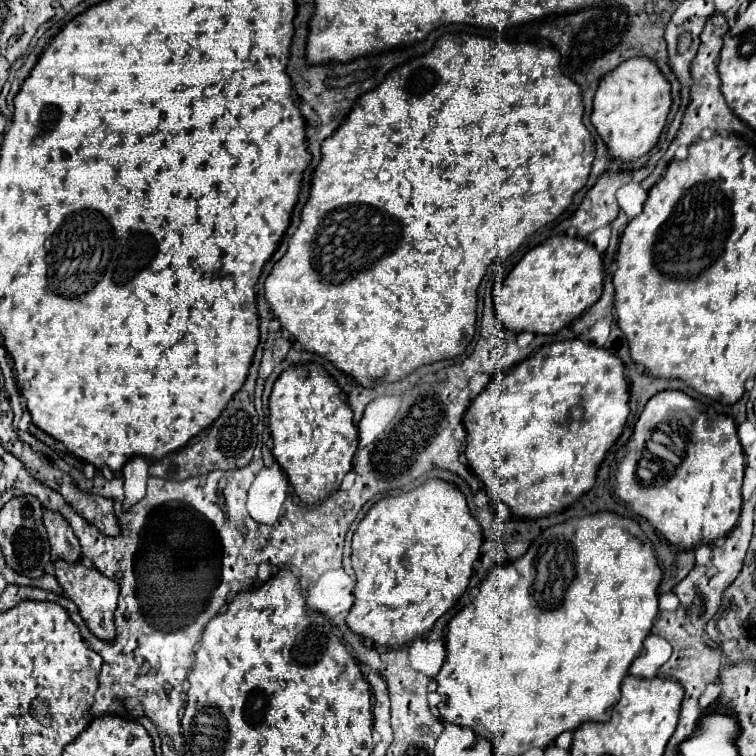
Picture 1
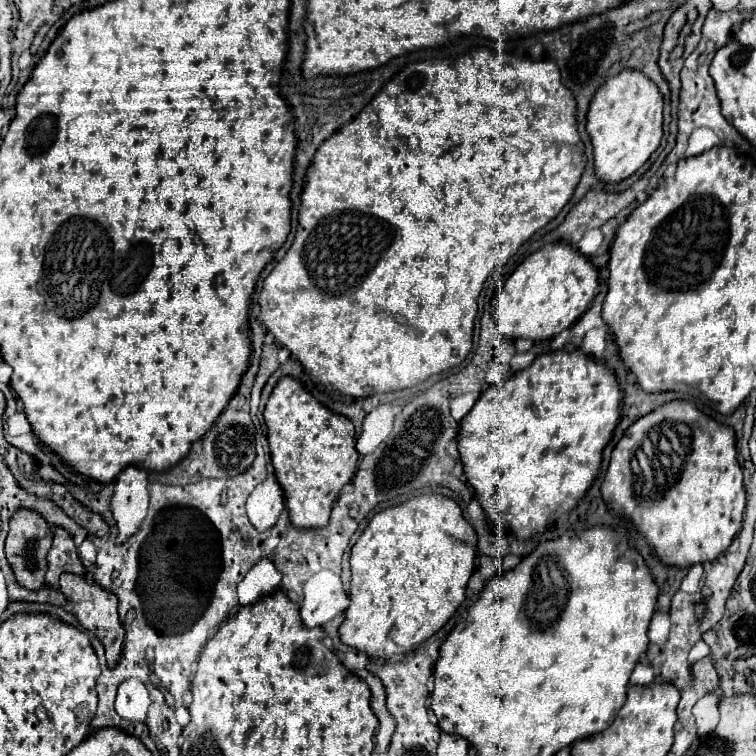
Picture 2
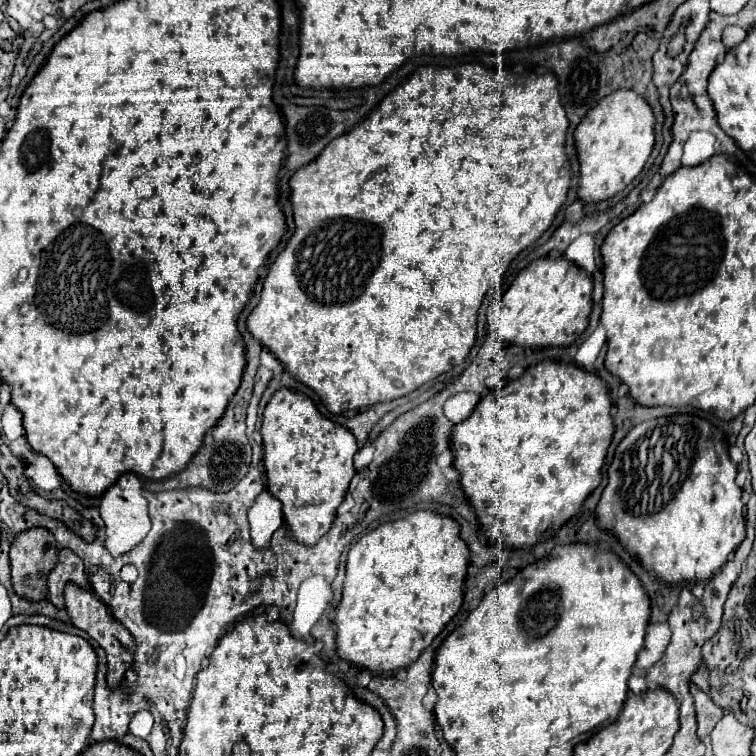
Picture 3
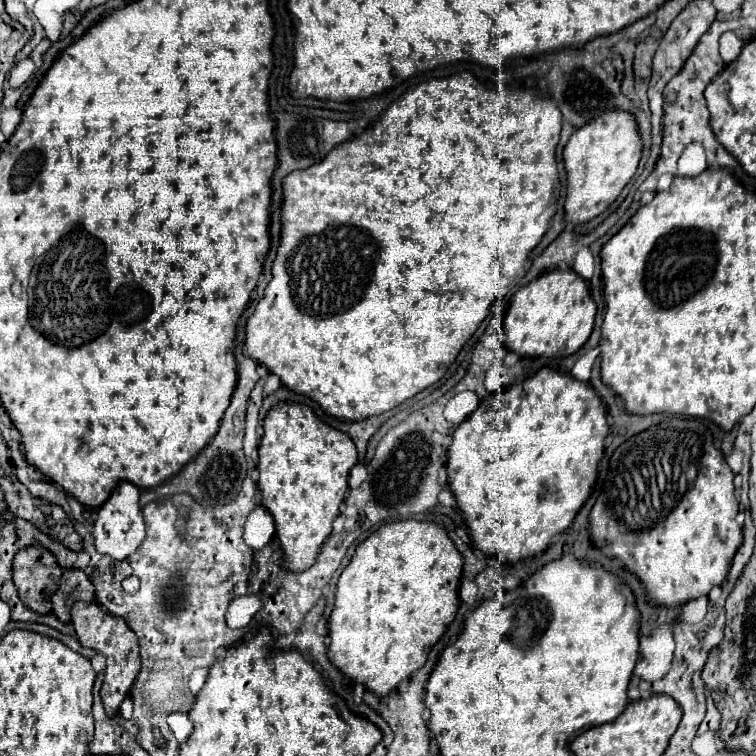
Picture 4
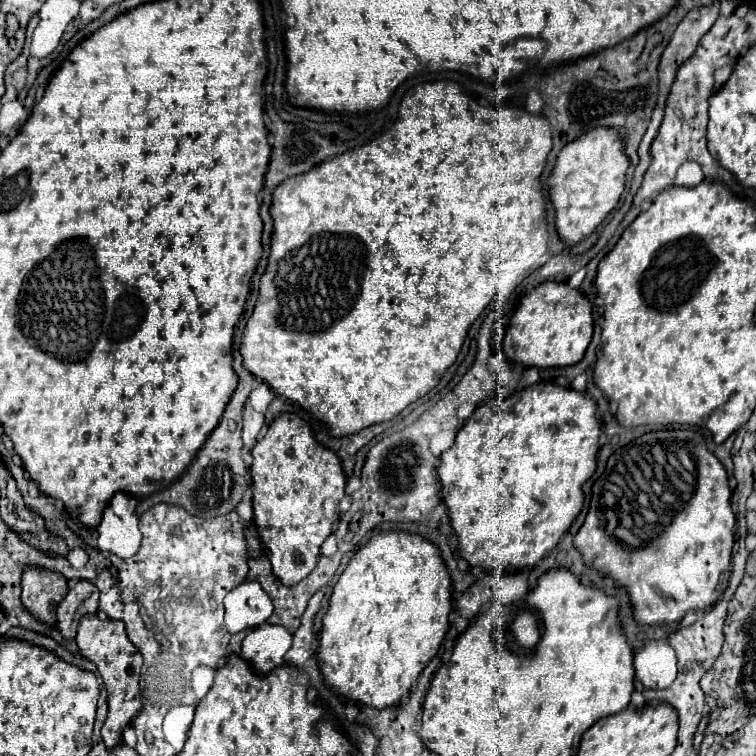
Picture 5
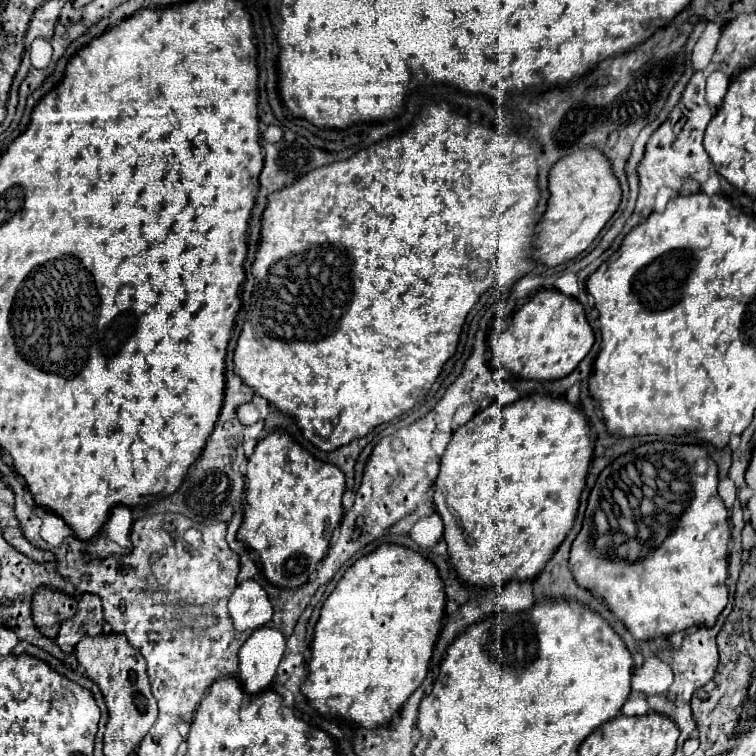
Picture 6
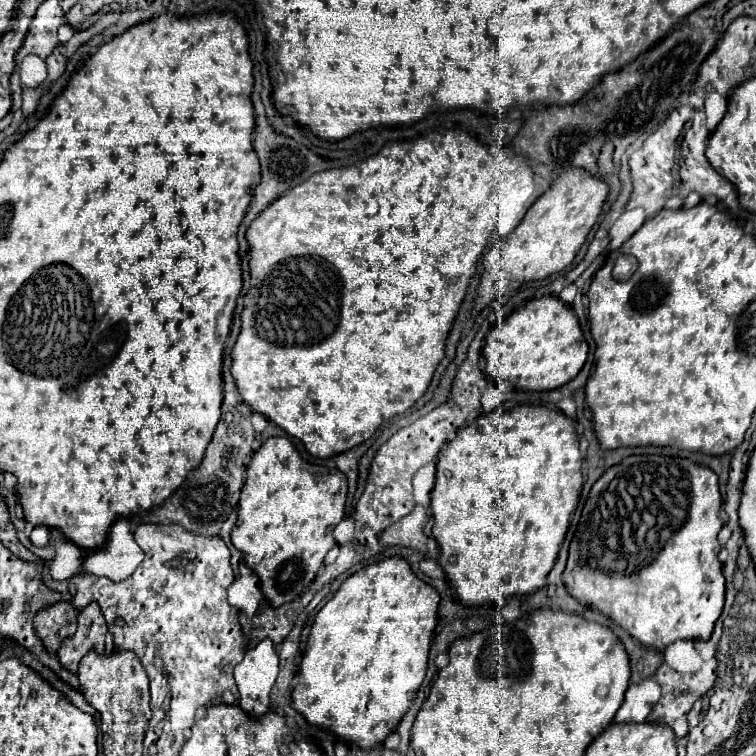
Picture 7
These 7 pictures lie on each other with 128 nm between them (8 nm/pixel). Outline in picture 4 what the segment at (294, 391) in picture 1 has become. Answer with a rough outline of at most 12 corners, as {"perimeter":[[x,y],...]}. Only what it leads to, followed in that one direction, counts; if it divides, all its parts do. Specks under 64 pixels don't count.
{"perimeter":[[310,406],[264,418],[260,502],[300,572],[358,462]]}

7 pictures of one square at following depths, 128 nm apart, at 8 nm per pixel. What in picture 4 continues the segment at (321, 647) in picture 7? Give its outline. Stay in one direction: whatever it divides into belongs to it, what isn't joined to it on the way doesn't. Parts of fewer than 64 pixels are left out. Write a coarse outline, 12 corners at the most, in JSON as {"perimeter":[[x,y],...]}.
{"perimeter":[[434,522],[382,524],[338,578],[328,658],[378,696],[460,606]]}

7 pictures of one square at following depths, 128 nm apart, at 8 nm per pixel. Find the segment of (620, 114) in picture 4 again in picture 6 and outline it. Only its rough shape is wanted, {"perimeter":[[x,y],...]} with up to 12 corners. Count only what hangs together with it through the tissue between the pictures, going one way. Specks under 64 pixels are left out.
{"perimeter":[[596,146],[550,168],[534,258],[578,256],[618,210],[622,192]]}

